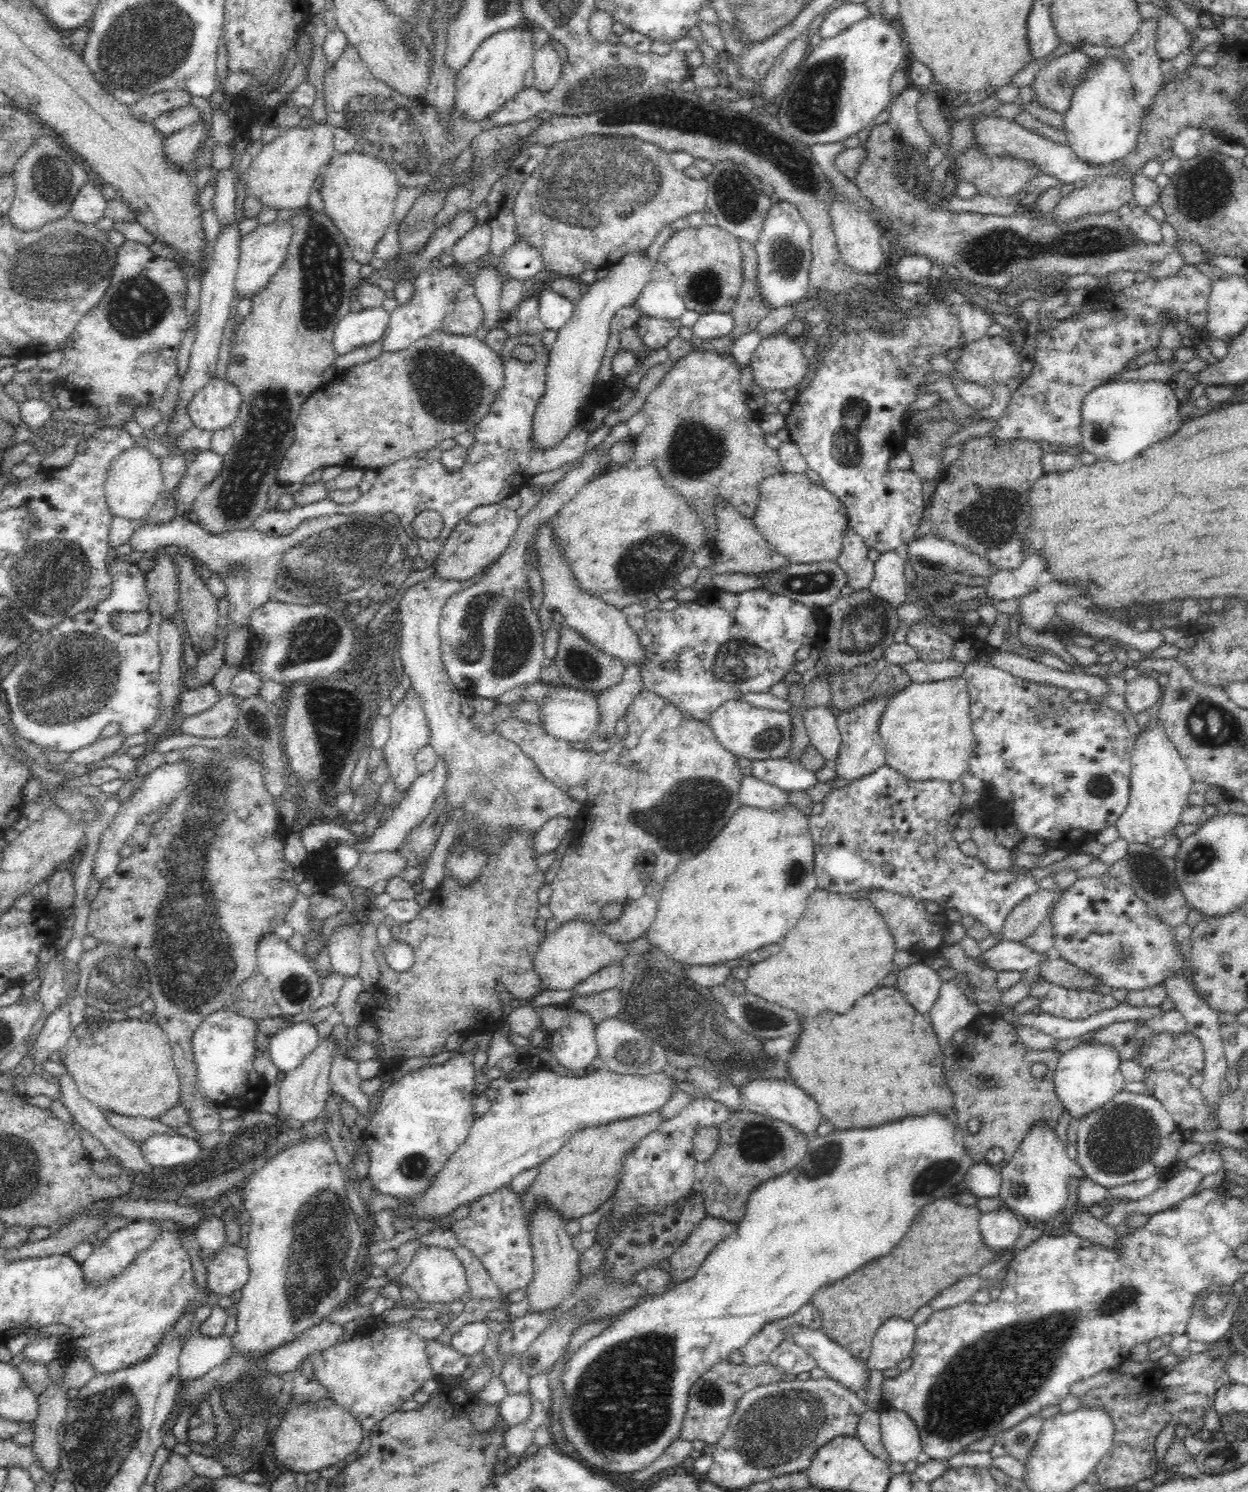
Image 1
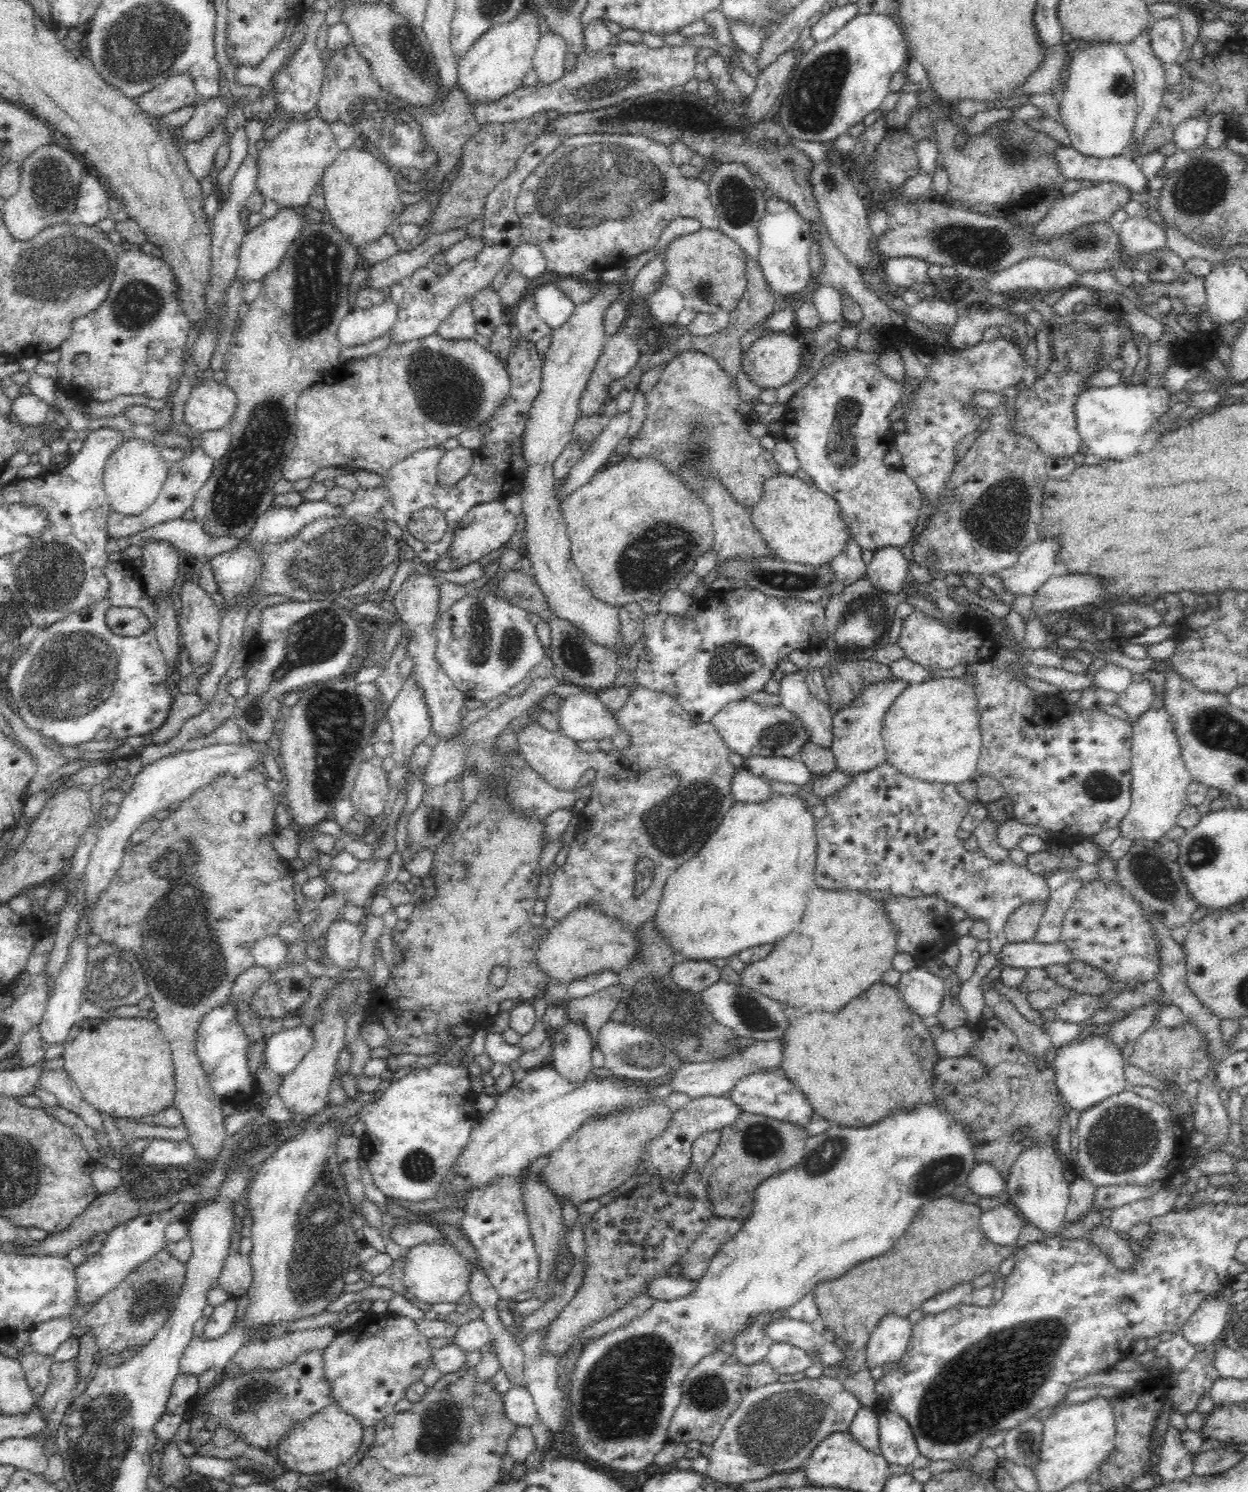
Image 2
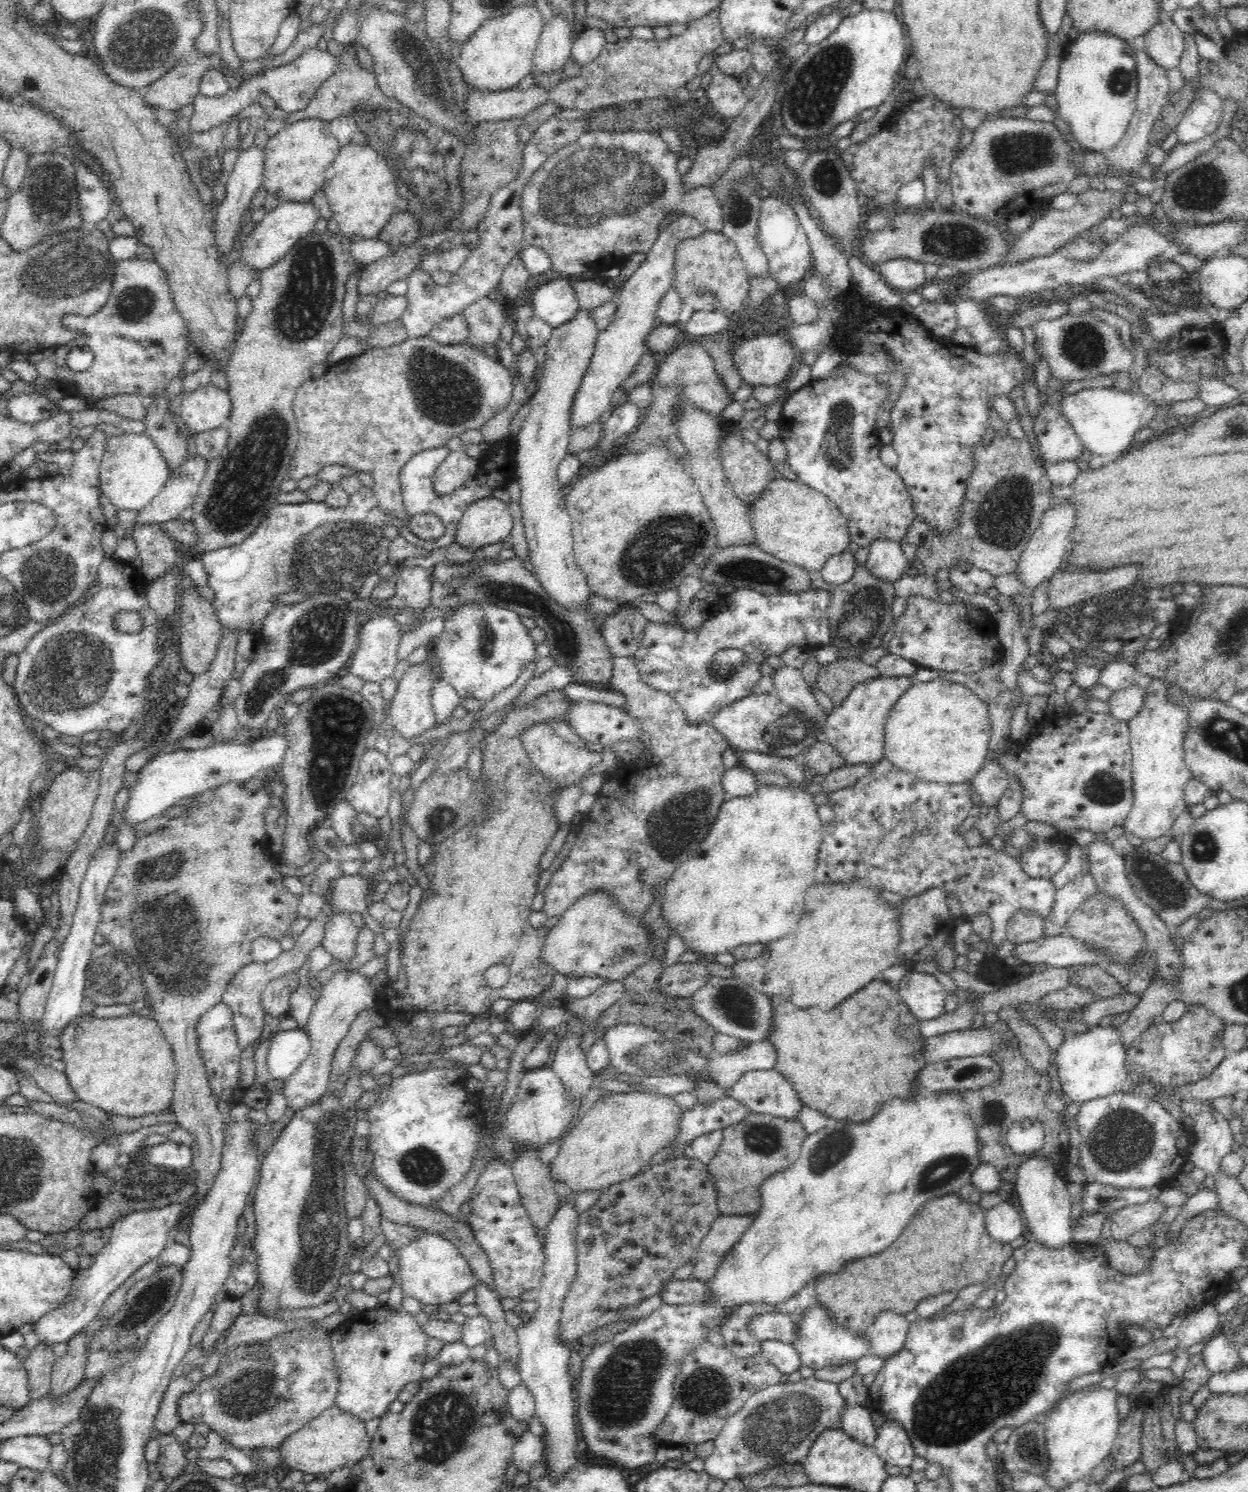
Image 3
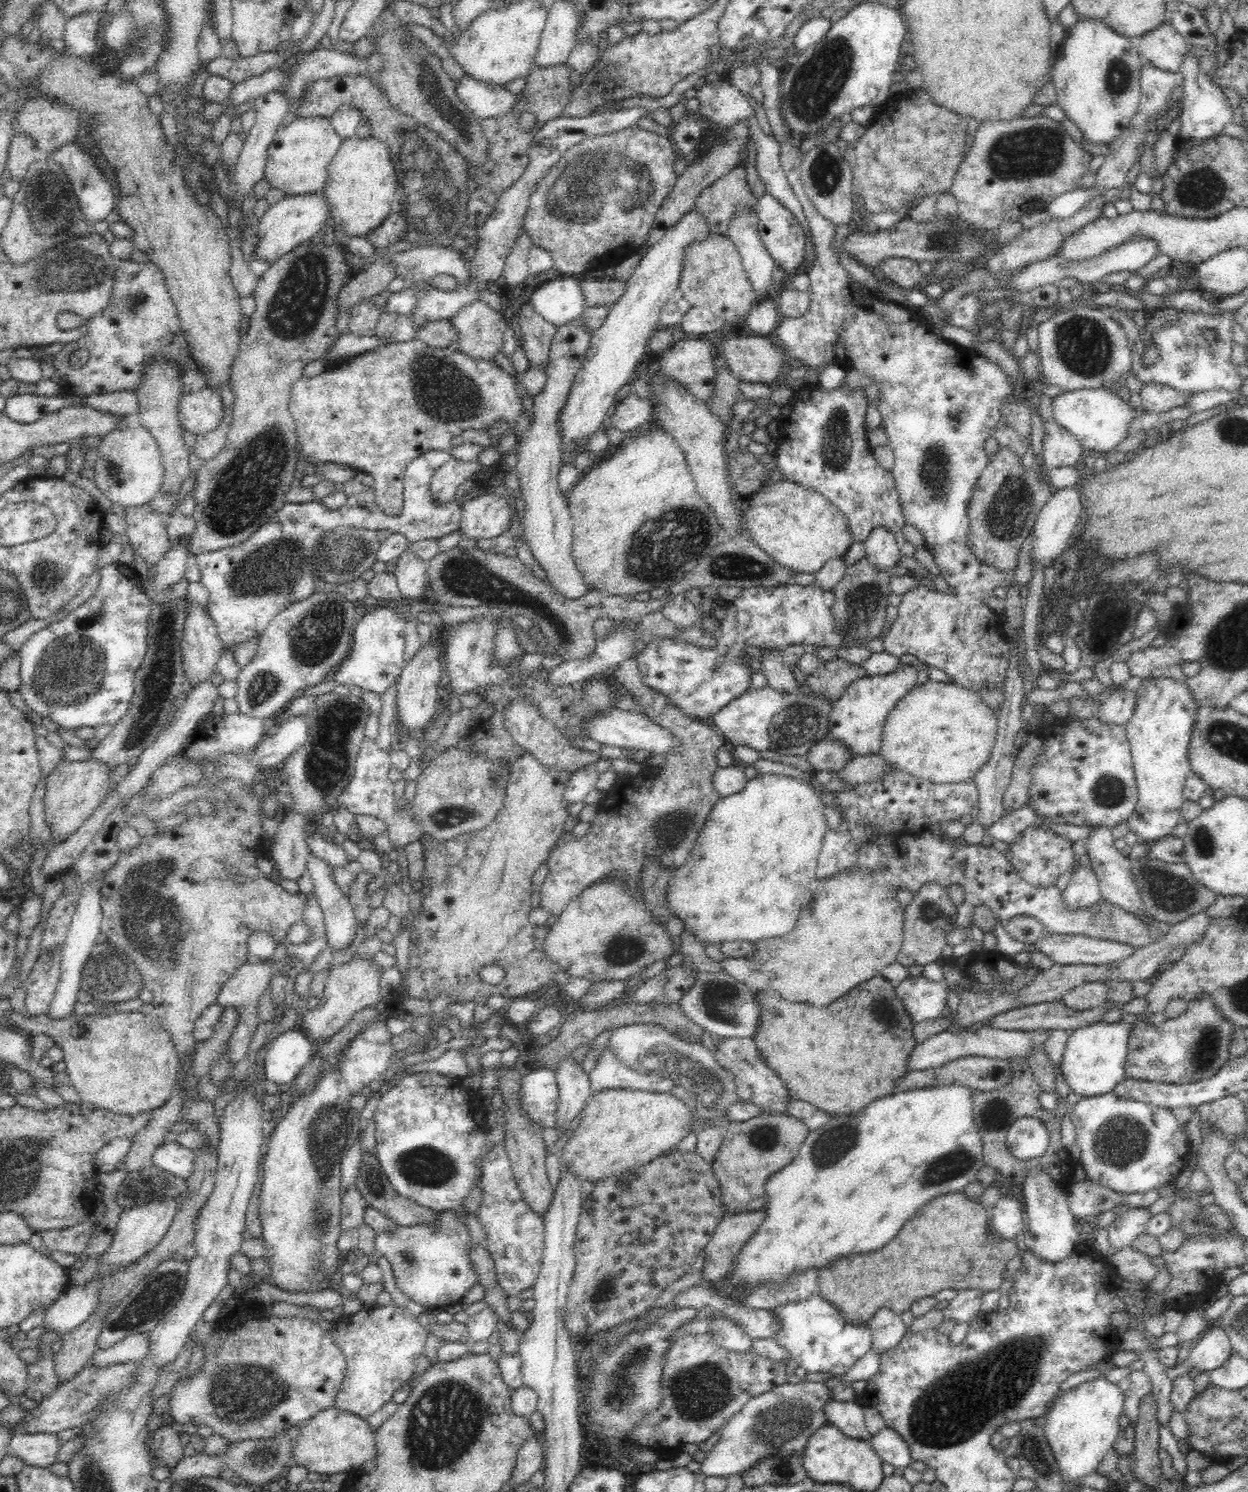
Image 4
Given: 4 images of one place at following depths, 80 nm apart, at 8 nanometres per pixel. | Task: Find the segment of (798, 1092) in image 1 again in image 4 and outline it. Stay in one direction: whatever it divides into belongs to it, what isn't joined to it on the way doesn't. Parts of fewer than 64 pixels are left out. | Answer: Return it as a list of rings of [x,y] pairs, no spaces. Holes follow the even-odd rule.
[[[721,1037],[715,1045],[714,1052],[718,1065],[728,1069],[735,1078],[737,1095],[740,1099],[757,1104],[760,1108],[769,1108],[772,1113],[784,1114],[788,1098],[791,1098],[791,1096],[786,1091],[786,1085],[780,1080],[780,1077],[760,1058],[752,1037]]]

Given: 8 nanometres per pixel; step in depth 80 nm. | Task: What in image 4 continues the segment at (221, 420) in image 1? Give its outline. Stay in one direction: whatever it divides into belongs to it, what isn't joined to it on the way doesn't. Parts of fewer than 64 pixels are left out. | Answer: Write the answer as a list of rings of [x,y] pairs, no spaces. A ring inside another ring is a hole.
[[[206,387],[182,395],[177,413],[183,431],[198,436],[216,430],[223,415],[220,395],[220,391]]]

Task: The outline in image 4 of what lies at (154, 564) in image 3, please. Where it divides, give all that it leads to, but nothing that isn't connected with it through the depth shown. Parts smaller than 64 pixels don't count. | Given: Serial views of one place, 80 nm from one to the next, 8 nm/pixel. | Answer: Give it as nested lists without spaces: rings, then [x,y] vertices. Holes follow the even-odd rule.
[[[151,503],[142,506],[124,506],[125,537],[132,550],[140,554],[148,565],[155,564],[164,556],[173,541],[168,540],[164,518],[151,508]]]

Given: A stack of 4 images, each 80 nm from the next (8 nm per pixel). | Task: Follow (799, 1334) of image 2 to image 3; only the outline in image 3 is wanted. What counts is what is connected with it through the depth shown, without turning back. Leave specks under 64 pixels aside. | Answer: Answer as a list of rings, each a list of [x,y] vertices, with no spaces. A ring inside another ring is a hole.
[[[767,1310],[756,1314],[747,1325],[748,1331],[758,1340],[779,1340],[790,1343],[797,1338],[794,1316]]]

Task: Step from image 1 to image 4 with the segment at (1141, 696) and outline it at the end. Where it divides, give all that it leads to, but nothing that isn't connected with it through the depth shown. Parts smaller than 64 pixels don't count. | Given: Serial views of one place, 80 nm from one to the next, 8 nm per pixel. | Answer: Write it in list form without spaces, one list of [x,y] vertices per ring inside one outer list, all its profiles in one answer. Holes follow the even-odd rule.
[[[1126,688],[1111,694],[1099,708],[1098,719],[1104,725],[1125,725],[1134,712],[1134,691]]]

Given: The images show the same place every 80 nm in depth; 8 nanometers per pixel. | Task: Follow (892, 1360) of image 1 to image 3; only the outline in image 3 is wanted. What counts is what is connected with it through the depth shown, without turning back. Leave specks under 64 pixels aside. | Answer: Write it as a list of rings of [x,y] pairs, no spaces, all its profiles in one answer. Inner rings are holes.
[[[890,1310],[880,1312],[875,1322],[865,1331],[870,1343],[869,1353],[881,1359],[896,1354],[902,1348],[908,1332],[909,1324],[904,1315]]]

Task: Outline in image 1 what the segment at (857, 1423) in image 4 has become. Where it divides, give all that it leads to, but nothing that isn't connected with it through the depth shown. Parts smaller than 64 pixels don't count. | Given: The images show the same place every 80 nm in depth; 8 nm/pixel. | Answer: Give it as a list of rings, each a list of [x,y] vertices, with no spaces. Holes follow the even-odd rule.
[[[867,1408],[862,1412],[858,1424],[856,1424],[856,1437],[862,1441],[868,1452],[876,1455],[882,1460],[886,1460],[889,1464],[890,1455],[884,1448],[880,1434],[880,1410]]]

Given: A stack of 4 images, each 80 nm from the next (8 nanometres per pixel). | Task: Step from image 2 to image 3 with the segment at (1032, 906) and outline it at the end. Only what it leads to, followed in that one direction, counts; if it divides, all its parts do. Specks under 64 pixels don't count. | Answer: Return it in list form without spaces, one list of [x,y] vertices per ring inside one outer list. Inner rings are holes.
[[[1016,912],[1007,924],[1007,939],[1016,945],[1038,940],[1044,936],[1044,922],[1036,912]]]

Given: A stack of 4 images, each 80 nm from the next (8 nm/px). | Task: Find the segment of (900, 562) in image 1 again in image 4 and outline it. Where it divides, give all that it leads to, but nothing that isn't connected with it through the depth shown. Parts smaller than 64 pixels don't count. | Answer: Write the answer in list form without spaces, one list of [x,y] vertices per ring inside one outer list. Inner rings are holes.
[[[878,524],[863,540],[865,544],[865,557],[877,568],[886,571],[886,568],[898,566],[900,560],[900,550],[896,543],[896,538],[891,530]]]

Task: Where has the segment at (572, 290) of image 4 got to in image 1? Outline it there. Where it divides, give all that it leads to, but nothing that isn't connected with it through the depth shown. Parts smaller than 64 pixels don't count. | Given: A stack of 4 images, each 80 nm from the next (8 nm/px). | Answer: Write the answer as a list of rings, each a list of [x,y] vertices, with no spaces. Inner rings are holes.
[[[549,287],[540,292],[539,298],[539,318],[551,331],[560,331],[560,328],[570,320],[574,307],[574,303],[552,291]]]

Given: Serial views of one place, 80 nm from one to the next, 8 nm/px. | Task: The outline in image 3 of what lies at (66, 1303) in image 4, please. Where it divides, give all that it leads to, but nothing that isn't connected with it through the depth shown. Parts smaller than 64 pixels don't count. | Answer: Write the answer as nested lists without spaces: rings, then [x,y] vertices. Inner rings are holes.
[[[170,1202],[160,1208],[148,1208],[148,1210],[124,1214],[122,1218],[113,1222],[109,1241],[96,1254],[96,1258],[93,1259],[94,1264],[88,1270],[77,1269],[80,1274],[75,1276],[64,1303],[54,1308],[54,1311],[49,1311],[36,1322],[34,1332],[40,1339],[39,1342],[46,1343],[47,1346],[66,1343],[71,1337],[74,1337],[74,1334],[89,1328],[108,1296],[141,1266],[160,1256],[160,1252],[168,1241],[170,1228],[178,1223],[180,1216],[182,1216],[182,1209],[178,1203]]]

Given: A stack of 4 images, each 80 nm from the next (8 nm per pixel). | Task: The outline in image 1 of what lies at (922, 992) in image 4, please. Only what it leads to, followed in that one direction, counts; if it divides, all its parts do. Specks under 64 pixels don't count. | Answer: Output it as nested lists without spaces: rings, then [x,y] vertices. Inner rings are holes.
[[[920,959],[911,966],[896,971],[896,987],[903,992],[908,1003],[920,1014],[931,1012],[943,982],[940,975]]]

